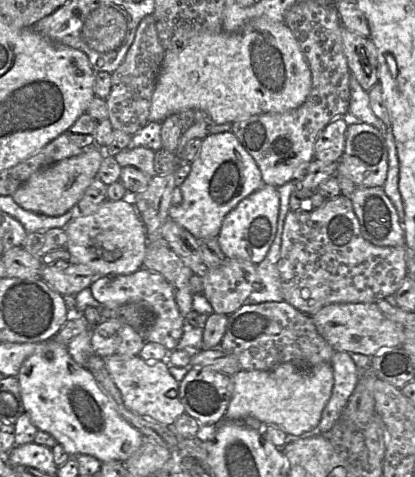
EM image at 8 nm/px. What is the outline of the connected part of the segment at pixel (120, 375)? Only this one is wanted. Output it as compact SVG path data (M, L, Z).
M118 354L102 358L125 406L137 415L162 425L173 426L177 418L185 412L179 395L180 382L172 376L168 364L164 361L147 362L139 356Z

